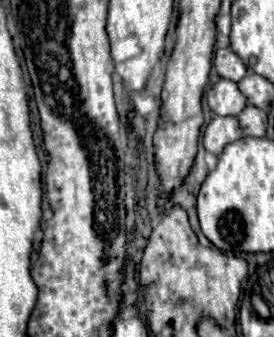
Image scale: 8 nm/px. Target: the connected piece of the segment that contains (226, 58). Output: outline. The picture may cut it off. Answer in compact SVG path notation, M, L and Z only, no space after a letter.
M230 47L216 51L214 67L222 79L230 79L234 83L238 83L246 75L246 65Z

